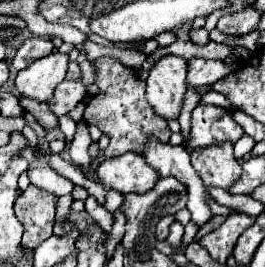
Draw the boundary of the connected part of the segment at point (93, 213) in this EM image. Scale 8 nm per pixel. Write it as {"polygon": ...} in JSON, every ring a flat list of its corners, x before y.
{"polygon":[[91,195,85,200,85,212,87,212,94,221,98,221,102,229,106,229,106,231,112,229,112,223,114,223,114,221,112,221,110,211,108,211,106,207,99,205,95,197]]}

